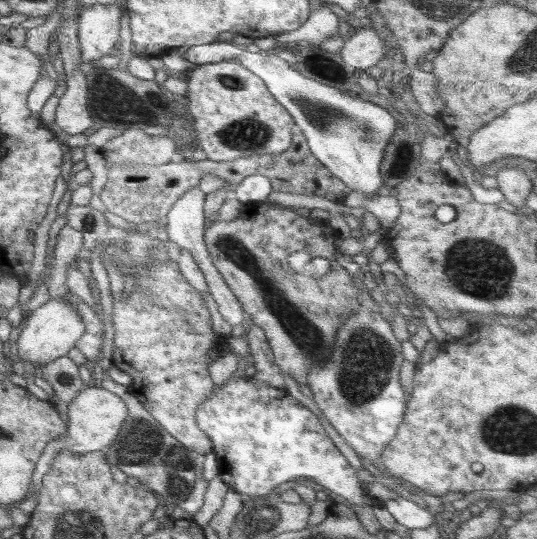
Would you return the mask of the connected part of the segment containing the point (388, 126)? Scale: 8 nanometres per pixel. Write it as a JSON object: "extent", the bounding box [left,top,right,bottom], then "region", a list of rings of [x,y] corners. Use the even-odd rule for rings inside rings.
{"extent":[183,40,395,195],"region":[[[215,40],[209,44],[188,47],[188,51],[183,59],[195,64],[196,66],[237,60],[247,70],[255,73],[265,83],[269,92],[277,99],[277,102],[289,111],[293,117],[296,129],[306,136],[308,147],[311,154],[327,167],[333,176],[340,178],[351,190],[365,193],[366,195],[377,195],[377,191],[383,186],[380,175],[380,164],[383,160],[387,142],[395,132],[395,118],[383,110],[381,106],[375,106],[371,102],[355,100],[347,96],[345,92],[337,92],[336,88],[325,86],[324,83],[315,82],[310,78],[303,78],[294,66],[279,59],[274,52],[267,56],[267,52],[257,49],[250,49],[247,46],[237,45],[233,41],[225,42]]]}

